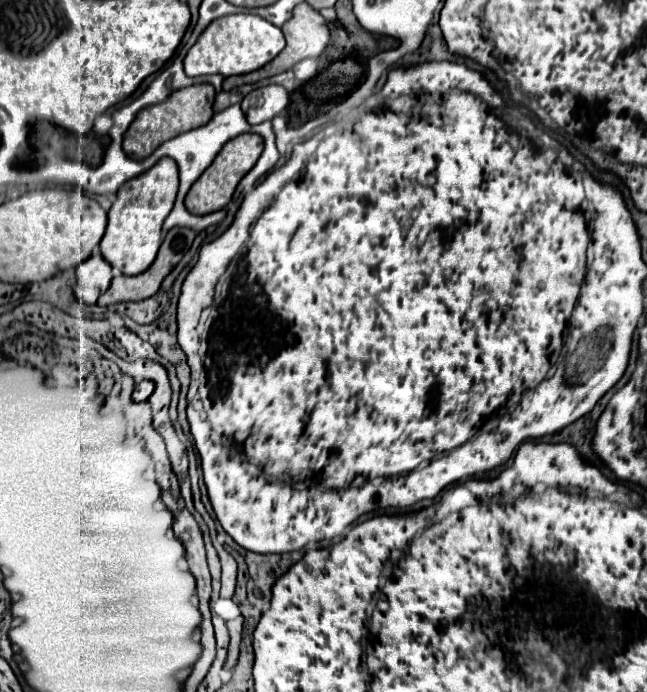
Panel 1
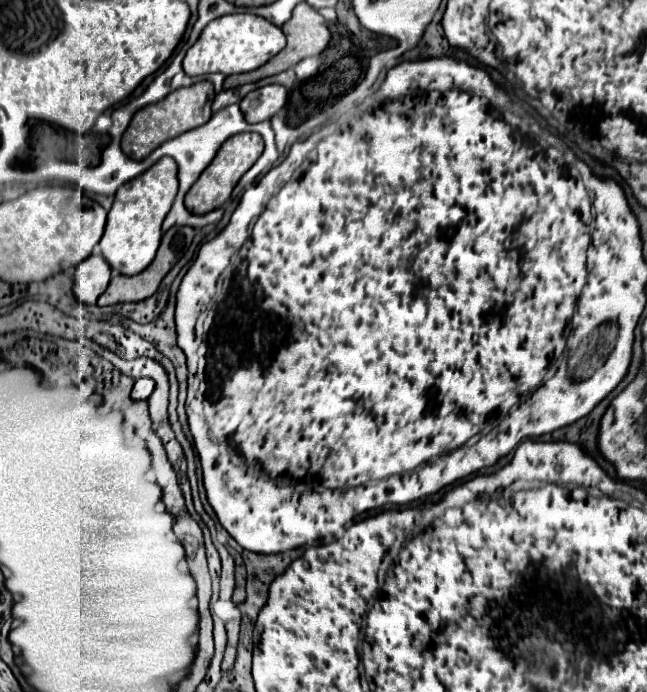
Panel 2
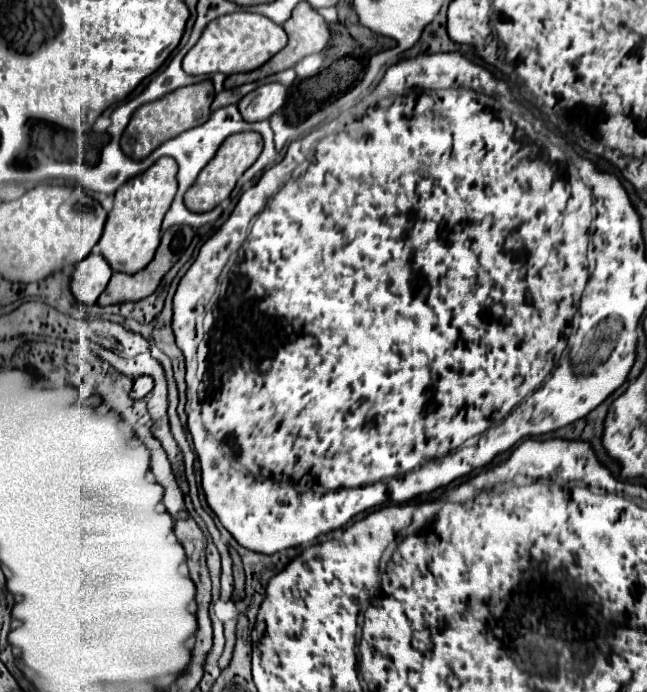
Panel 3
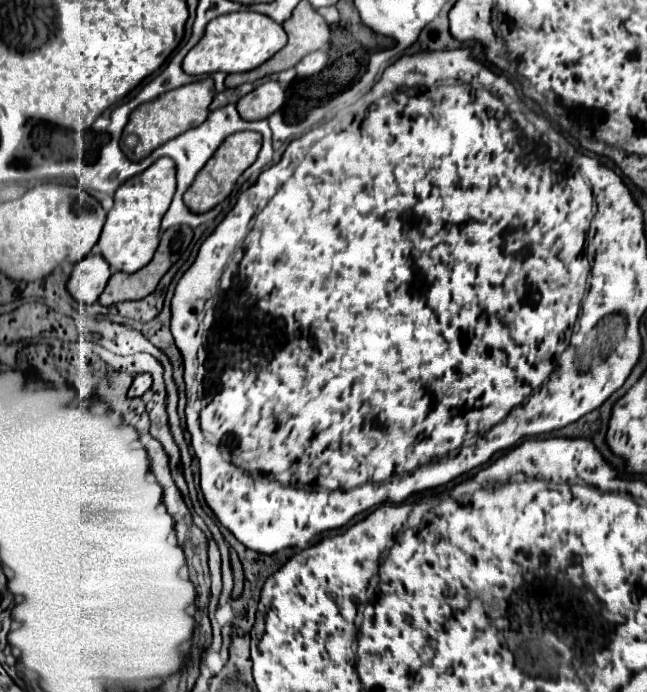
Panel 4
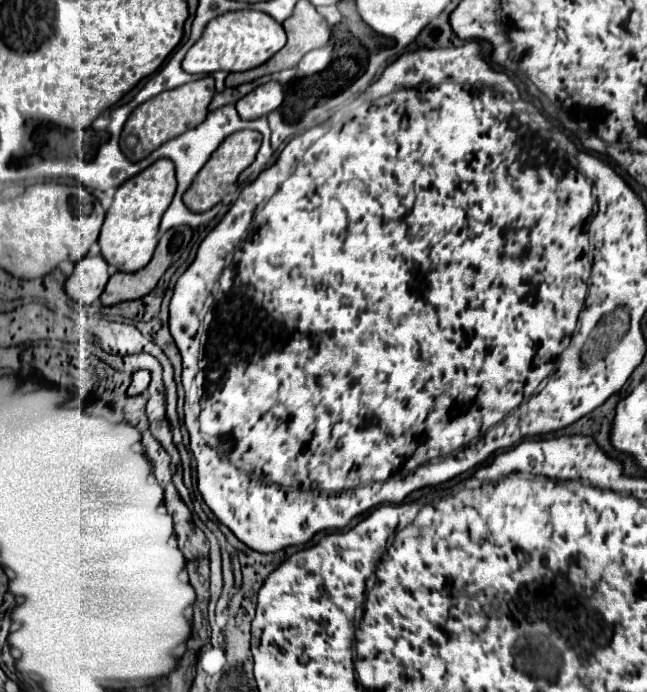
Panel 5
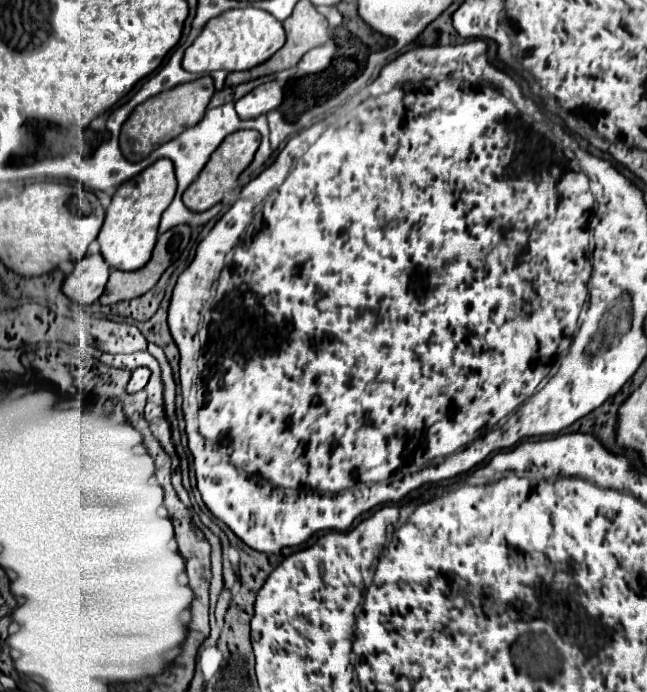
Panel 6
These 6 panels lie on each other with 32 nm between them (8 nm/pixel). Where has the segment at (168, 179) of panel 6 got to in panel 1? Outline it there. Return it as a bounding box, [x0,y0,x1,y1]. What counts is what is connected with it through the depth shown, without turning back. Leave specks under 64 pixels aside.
[100,158,178,274]

